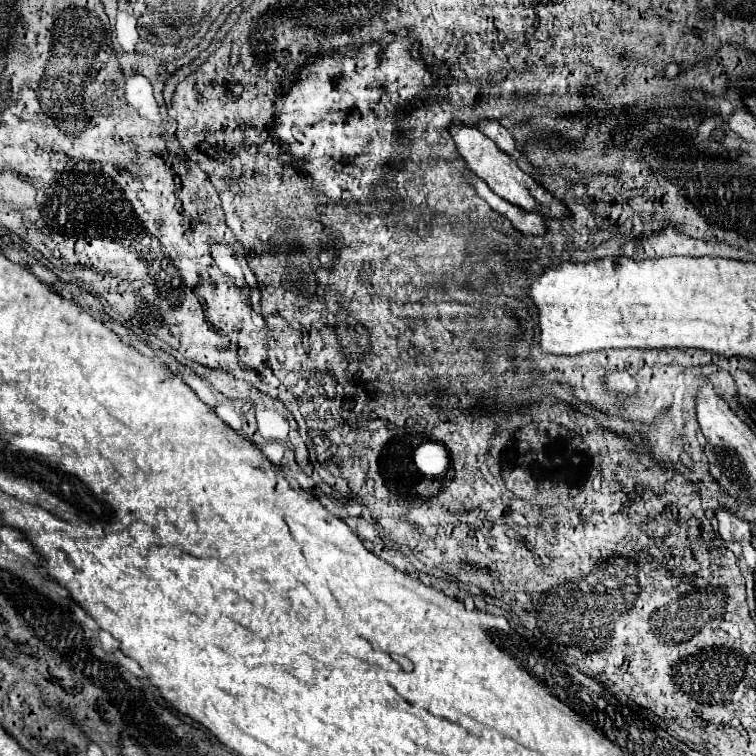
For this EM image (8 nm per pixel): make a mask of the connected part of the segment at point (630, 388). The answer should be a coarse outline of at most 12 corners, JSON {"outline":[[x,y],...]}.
{"outline":[[625,371],[607,375],[609,391],[633,393],[635,381]]}

